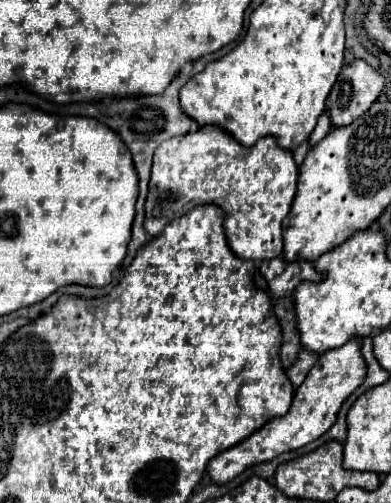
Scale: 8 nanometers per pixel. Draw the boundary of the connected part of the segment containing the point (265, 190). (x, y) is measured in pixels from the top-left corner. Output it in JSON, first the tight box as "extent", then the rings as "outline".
{"extent":[144,125,298,259],"outline":[[[204,125],[194,133],[186,133],[186,137],[172,137],[164,141],[154,153],[150,191],[146,199],[146,221],[144,229],[148,235],[156,237],[168,225],[170,219],[178,217],[180,211],[190,211],[194,205],[216,203],[226,211],[226,237],[230,249],[242,259],[270,259],[282,255],[284,237],[282,237],[282,221],[288,215],[298,185],[298,165],[294,161],[292,149],[278,147],[276,137],[262,137],[252,147],[240,145],[230,133],[220,129],[218,125]]]}

